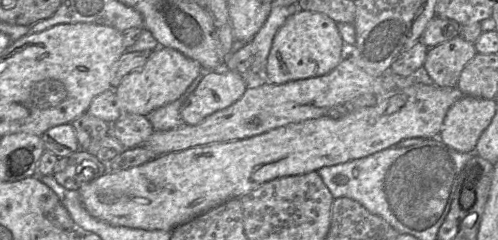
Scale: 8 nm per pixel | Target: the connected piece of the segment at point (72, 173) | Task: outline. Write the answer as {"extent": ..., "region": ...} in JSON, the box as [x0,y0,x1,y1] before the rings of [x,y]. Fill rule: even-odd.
{"extent":[52,149,107,190],"region":[[[79,149],[69,156],[58,158],[52,175],[64,188],[78,190],[83,184],[102,176],[107,171],[107,163]]]}

